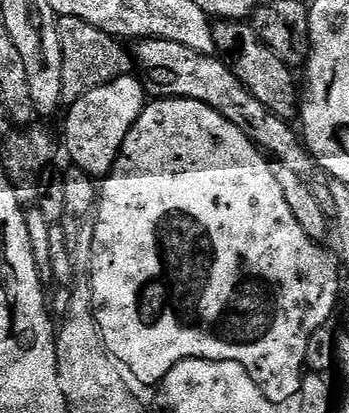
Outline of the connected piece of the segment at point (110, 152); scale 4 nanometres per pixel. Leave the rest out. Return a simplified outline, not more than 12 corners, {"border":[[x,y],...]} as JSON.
{"border":[[136,75],[68,105],[63,152],[104,178],[147,103]]}

